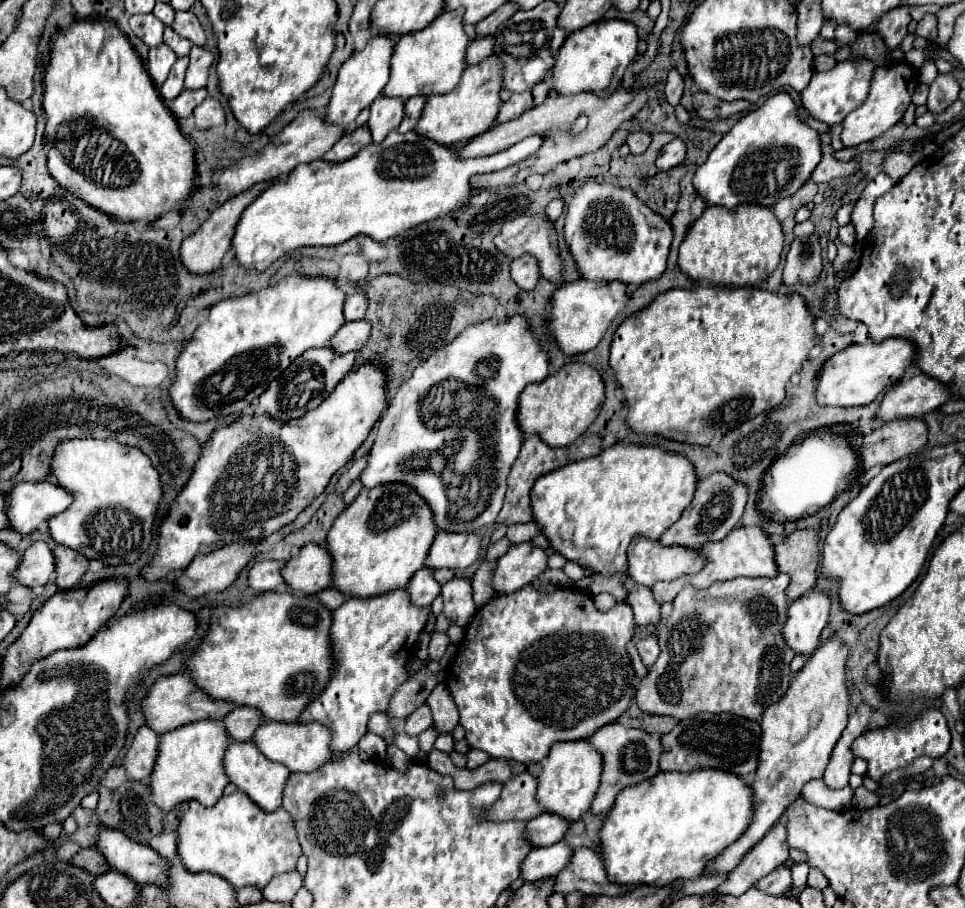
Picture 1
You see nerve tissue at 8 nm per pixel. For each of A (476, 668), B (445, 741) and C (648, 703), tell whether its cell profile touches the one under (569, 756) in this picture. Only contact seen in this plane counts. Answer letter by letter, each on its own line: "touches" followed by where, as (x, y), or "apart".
A: touches (562, 741)
B: apart
C: apart

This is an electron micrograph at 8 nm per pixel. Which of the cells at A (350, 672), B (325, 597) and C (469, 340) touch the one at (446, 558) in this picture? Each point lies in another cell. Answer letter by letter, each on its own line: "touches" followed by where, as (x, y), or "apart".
A: apart
B: apart
C: touches (457, 532)

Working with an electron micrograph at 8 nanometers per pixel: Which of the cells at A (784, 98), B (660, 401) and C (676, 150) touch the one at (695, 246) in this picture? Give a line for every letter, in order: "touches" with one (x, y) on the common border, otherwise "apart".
A: touches (739, 204)
B: touches (735, 285)
C: apart

